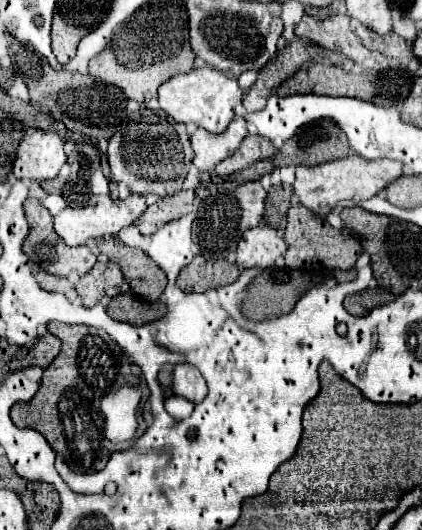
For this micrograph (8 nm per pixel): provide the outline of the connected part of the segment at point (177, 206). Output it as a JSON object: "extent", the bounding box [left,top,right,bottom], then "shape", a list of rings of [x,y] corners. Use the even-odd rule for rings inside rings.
{"extent":[135,191,193,235],"shape":[[[181,191],[177,195],[159,199],[155,205],[149,205],[147,211],[143,213],[143,217],[139,217],[139,221],[135,221],[135,227],[143,233],[143,235],[151,235],[157,231],[157,227],[165,225],[171,219],[181,217],[185,211],[189,211],[193,193],[191,191]]]}

